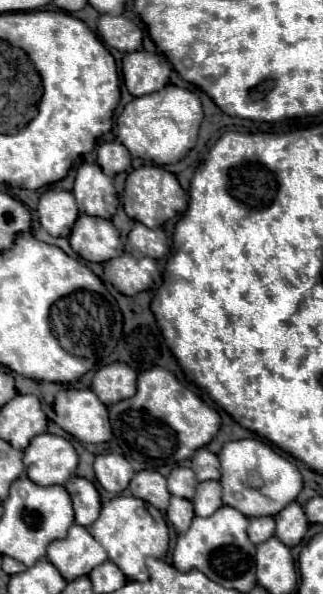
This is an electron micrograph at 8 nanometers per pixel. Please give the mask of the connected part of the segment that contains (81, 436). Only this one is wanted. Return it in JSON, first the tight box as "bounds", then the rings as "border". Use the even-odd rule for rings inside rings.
{"bounds":[53,388,113,442],"border":[[[91,388],[61,390],[53,402],[57,424],[79,442],[109,442],[113,432],[105,404]]]}

